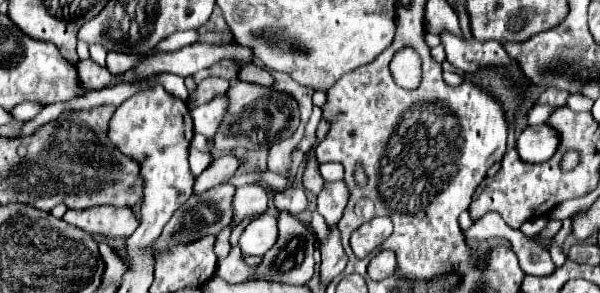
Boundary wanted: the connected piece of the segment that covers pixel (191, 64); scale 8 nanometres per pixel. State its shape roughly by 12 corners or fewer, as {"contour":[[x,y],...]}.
{"contour":[[234,38],[196,42],[156,54],[136,68],[138,78],[196,74],[222,58],[252,62],[254,52]]}

